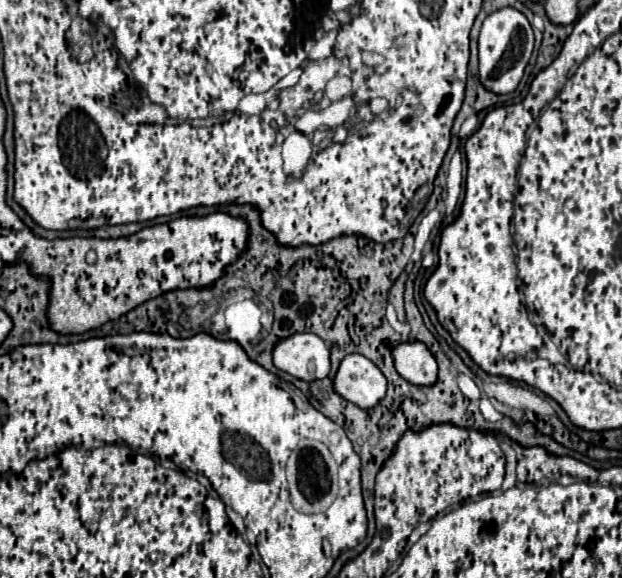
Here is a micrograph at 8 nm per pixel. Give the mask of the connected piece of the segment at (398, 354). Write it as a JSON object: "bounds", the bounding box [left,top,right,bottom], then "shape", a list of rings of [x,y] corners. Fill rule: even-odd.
{"bounds":[392,342,438,386],"shape":[[[404,342],[392,350],[398,374],[414,386],[432,386],[438,380],[438,364],[422,342]]]}

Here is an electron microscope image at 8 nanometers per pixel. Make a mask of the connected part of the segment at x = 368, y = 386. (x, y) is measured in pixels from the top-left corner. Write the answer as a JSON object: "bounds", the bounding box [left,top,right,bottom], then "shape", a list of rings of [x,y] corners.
{"bounds":[334,354,386,410],"shape":[[[362,354],[346,356],[334,378],[334,390],[364,410],[378,406],[378,402],[386,396],[386,386],[386,376]]]}

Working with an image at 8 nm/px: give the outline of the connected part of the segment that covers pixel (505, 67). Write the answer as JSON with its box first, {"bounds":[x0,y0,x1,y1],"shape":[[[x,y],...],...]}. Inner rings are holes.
{"bounds":[478,8,534,94],"shape":[[[502,8],[490,14],[480,30],[478,38],[478,70],[480,84],[494,94],[510,94],[518,88],[524,68],[534,48],[534,32],[526,16],[514,8]]]}

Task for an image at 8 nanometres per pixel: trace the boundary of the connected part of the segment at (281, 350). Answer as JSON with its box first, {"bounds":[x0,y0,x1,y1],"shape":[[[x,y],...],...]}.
{"bounds":[274,334,330,380],"shape":[[[294,334],[276,344],[274,366],[298,380],[322,380],[330,374],[330,348],[316,334]]]}

